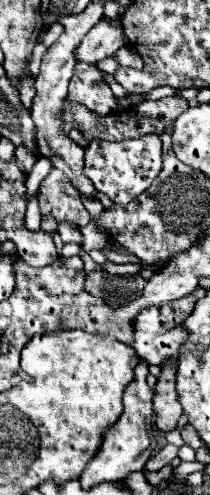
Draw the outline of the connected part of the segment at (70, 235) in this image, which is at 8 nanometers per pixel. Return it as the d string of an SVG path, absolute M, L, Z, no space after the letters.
M59 224L59 236L65 244L83 244L83 234L79 228L73 228L71 224Z

